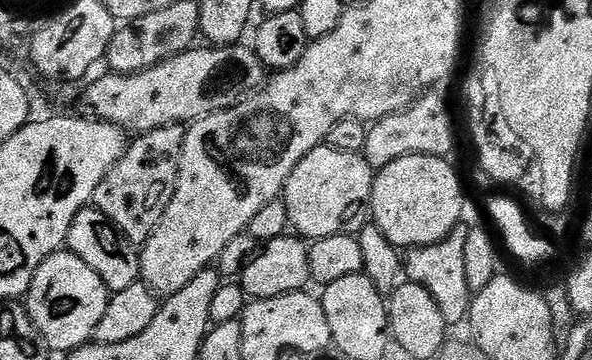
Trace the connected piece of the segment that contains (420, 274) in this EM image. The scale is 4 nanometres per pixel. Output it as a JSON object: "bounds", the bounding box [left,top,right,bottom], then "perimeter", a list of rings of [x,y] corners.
{"bounds":[403,225,475,325],"perimeter":[[[458,225],[447,237],[443,237],[443,241],[426,247],[414,247],[403,259],[404,278],[415,285],[423,285],[423,289],[435,297],[446,325],[464,324],[468,320],[469,304],[475,294],[467,285],[467,272],[463,269],[463,248],[467,245],[468,236],[469,231]]]}

